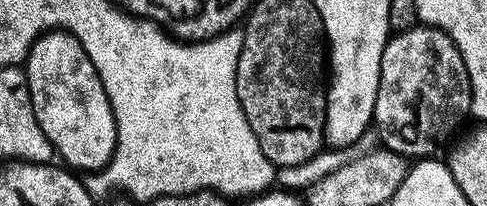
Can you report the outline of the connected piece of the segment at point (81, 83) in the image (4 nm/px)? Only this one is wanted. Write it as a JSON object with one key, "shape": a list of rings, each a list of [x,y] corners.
{"shape":[[[49,31],[41,33],[40,38],[32,44],[28,52],[28,60],[23,66],[24,78],[28,80],[30,99],[34,107],[34,115],[38,119],[38,127],[50,139],[53,150],[72,169],[92,169],[99,171],[108,164],[112,152],[116,150],[116,120],[110,107],[110,99],[102,87],[102,79],[82,43],[73,33]]]}

